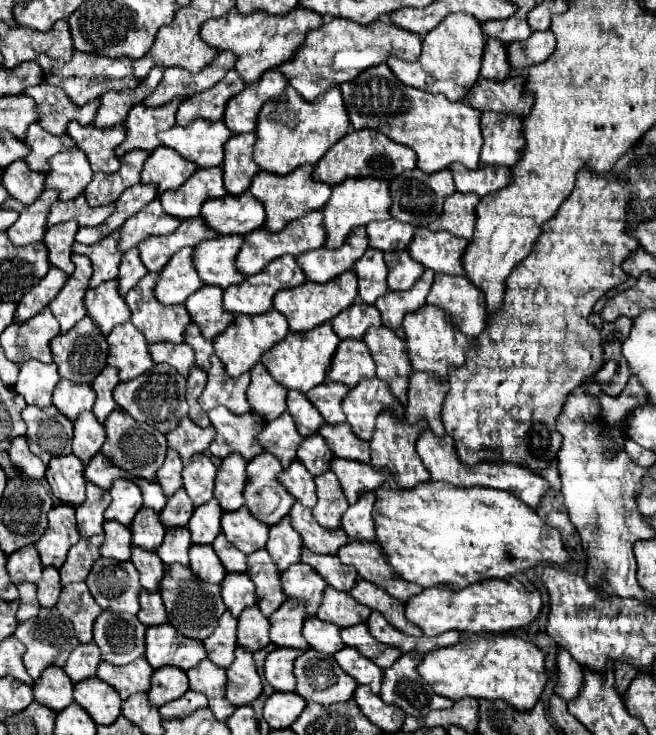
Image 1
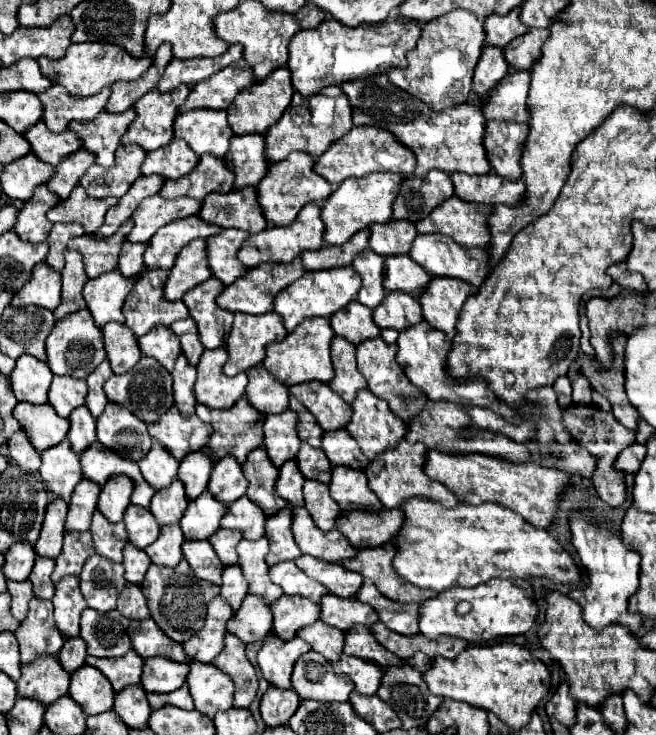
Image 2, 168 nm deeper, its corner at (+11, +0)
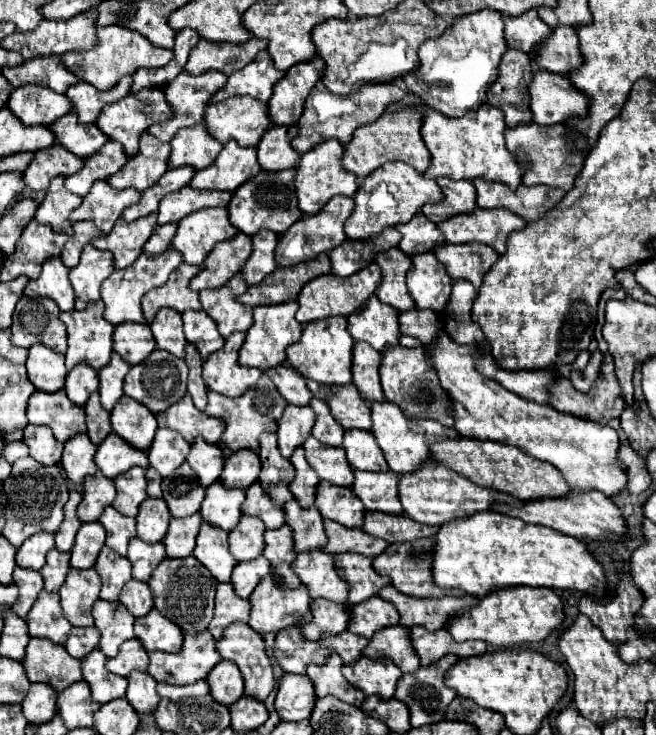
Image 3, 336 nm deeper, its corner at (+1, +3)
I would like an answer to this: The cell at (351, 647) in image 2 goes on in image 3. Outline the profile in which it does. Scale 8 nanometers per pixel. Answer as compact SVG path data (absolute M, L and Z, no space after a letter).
M402 625L378 629L362 653L372 659L392 659L402 669L402 673L414 673L420 667L418 655L410 645L408 629Z

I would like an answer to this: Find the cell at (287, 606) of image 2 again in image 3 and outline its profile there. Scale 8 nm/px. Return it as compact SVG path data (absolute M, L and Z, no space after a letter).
M314 599L312 607L310 607L312 619L304 621L300 625L300 631L304 633L306 639L316 641L320 639L320 635L324 631L328 633L342 633L348 625L348 607L346 605L338 605L334 601L328 599Z

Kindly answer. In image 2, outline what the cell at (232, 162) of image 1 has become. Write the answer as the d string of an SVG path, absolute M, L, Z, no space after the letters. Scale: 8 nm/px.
M246 134L234 136L230 140L228 152L230 164L236 174L236 188L256 186L268 172L268 158L266 158L266 144L264 134Z

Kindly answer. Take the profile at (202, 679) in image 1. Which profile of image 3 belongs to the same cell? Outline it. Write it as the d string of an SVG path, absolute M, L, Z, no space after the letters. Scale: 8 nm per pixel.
M220 661L206 677L214 701L230 707L244 695L244 681L232 661Z

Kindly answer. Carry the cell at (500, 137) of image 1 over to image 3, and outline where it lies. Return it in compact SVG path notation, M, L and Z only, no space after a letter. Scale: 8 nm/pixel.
M534 121L520 123L518 127L508 127L504 137L506 137L508 151L516 157L516 161L524 169L522 175L524 185L544 183L544 185L560 187L564 191L568 191L574 185L574 177L580 173L582 161L586 157L586 145L582 139L572 139L572 143L568 143L564 123L550 125L550 127L538 125Z

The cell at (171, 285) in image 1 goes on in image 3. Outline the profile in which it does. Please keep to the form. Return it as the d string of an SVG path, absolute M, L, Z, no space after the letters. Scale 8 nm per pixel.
M236 233L230 241L214 245L208 253L204 269L190 281L190 289L200 291L208 287L222 287L230 277L234 277L252 251L250 237Z

